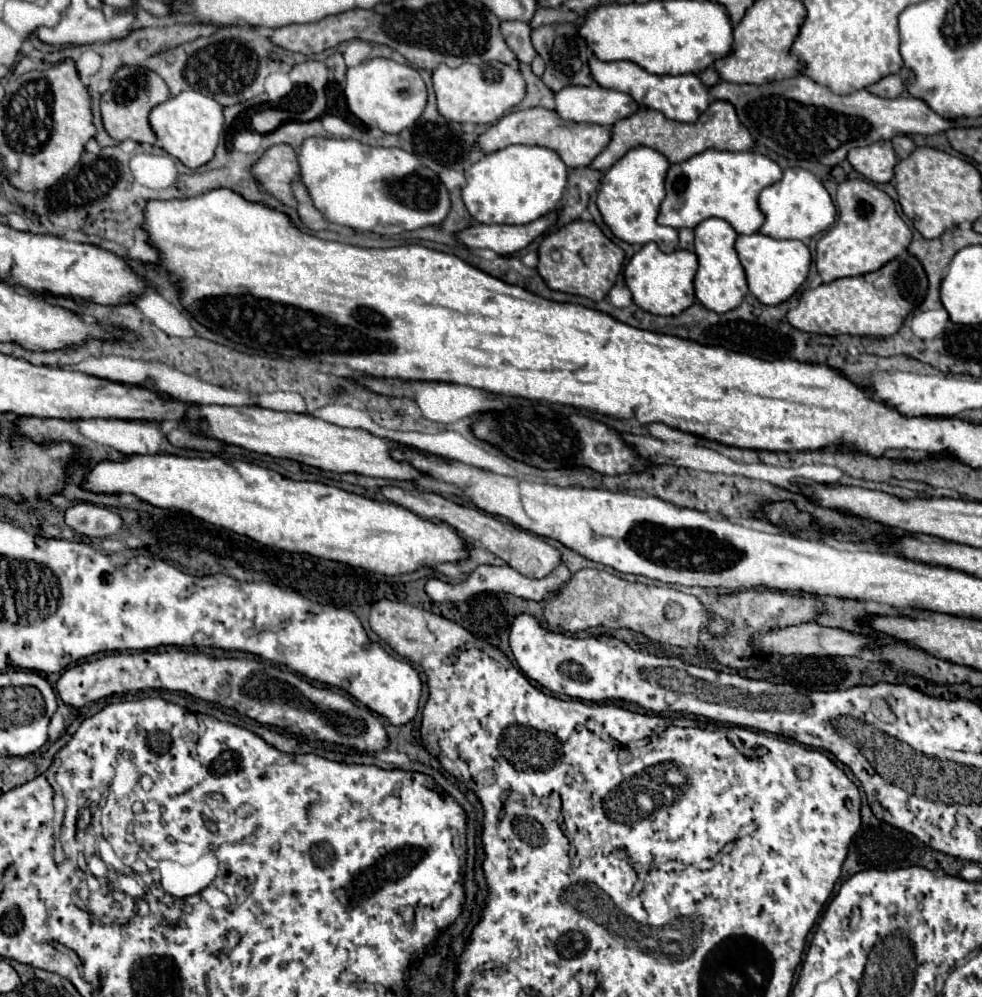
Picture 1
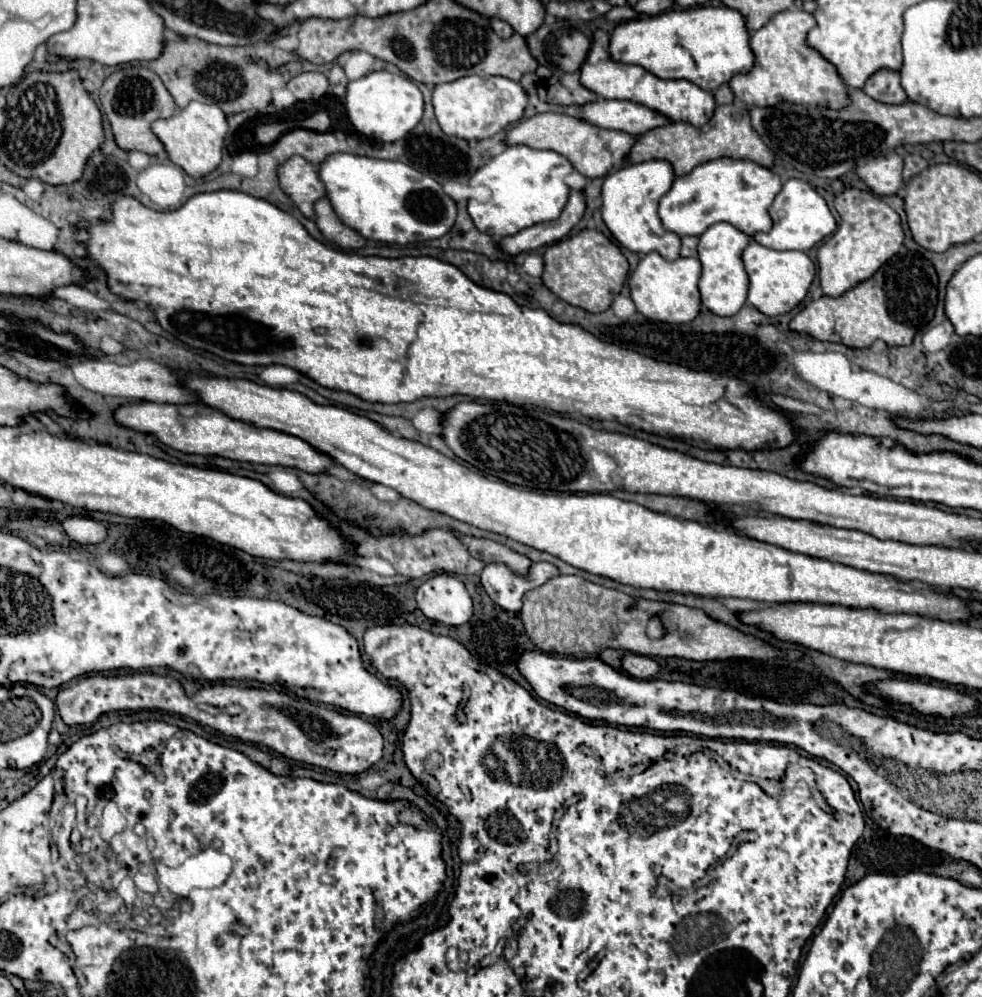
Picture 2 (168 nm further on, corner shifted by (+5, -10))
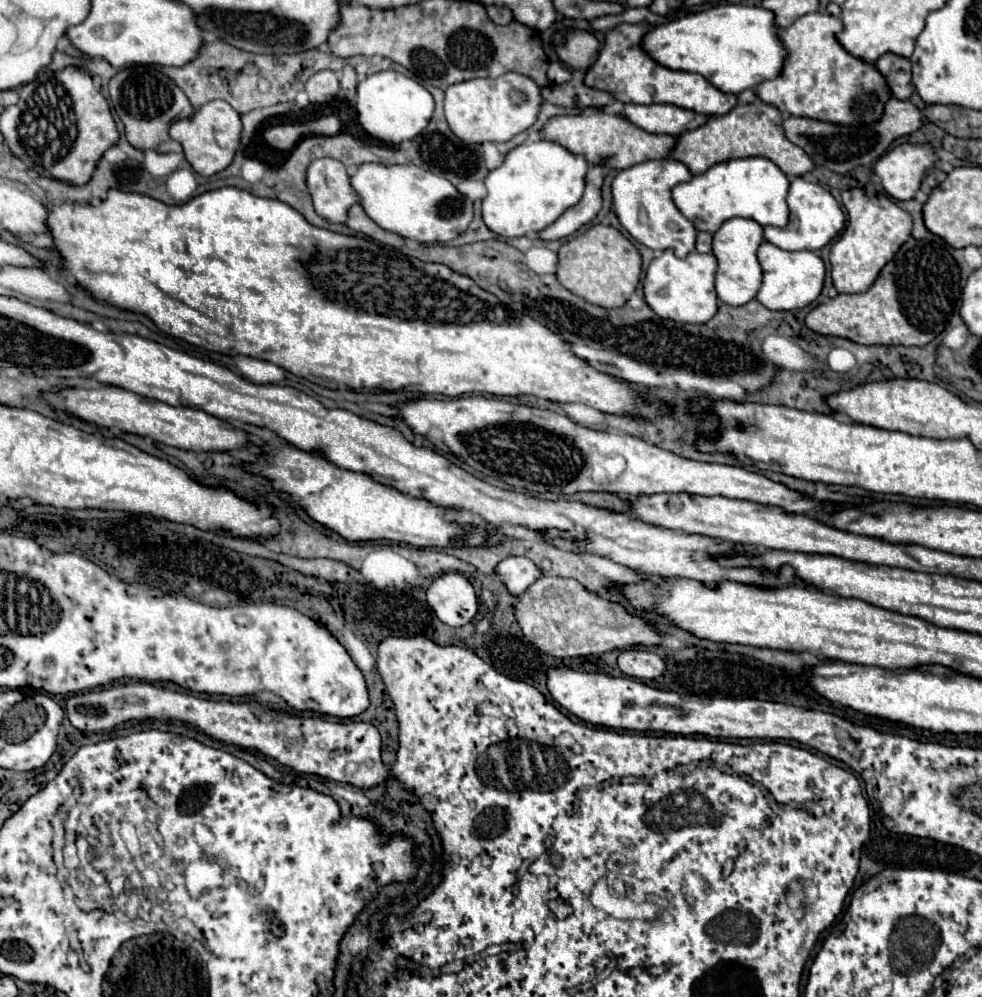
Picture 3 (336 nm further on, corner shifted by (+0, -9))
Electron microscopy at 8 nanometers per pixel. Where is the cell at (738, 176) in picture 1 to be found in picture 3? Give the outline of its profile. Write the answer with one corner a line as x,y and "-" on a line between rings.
745,157
713,165
705,173
695,175
691,181
679,183
673,187
673,201
697,231
715,233
721,223
733,217
753,219
763,227
785,227
789,221
789,207
785,203
787,191
789,179
773,161
765,157

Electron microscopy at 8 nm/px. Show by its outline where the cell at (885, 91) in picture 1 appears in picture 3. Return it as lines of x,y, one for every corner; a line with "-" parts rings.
885,53
877,59
875,65
885,75
893,95
897,99
909,99
909,95
915,91
911,83
911,61
895,53

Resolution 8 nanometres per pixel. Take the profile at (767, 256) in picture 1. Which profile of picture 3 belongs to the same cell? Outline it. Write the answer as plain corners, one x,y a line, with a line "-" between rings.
763,241
759,247
759,263
763,267
763,285
757,293
757,301
773,311
791,311
803,309
813,303
825,281
825,263
813,251
783,251
773,243

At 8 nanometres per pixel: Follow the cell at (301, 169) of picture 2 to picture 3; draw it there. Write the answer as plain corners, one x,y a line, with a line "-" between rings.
327,157
315,159
307,169
307,187
313,197
315,211
331,223
345,223
349,207
359,201
359,195
355,195
355,189
351,187
351,177
347,173
347,167
335,159
327,159

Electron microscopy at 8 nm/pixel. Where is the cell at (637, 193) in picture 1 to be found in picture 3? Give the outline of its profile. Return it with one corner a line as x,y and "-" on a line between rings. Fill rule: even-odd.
653,159
645,163
637,163
617,173
613,179
613,209
621,221
621,225
643,245
649,249
673,249
677,257
685,257
695,251
697,229
693,223
683,217
683,213
675,207
671,189
679,183
689,181
693,175
687,165
675,159
-
643,211
643,221
641,221

